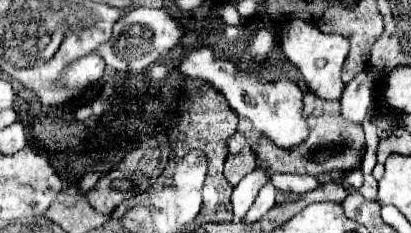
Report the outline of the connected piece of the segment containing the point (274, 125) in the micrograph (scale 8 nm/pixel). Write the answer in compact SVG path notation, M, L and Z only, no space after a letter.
M201 47L191 51L181 61L181 73L191 79L203 79L213 83L229 101L231 109L237 111L237 115L247 117L257 131L267 135L277 147L291 149L295 145L301 145L308 137L309 130L303 115L302 90L290 79L281 78L277 81L267 81L251 75L237 73L235 65L223 57L215 57L209 47Z

